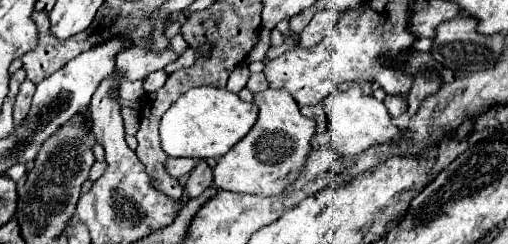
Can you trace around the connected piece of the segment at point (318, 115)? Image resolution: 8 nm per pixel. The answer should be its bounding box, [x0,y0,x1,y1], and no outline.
[300,103,326,125]

